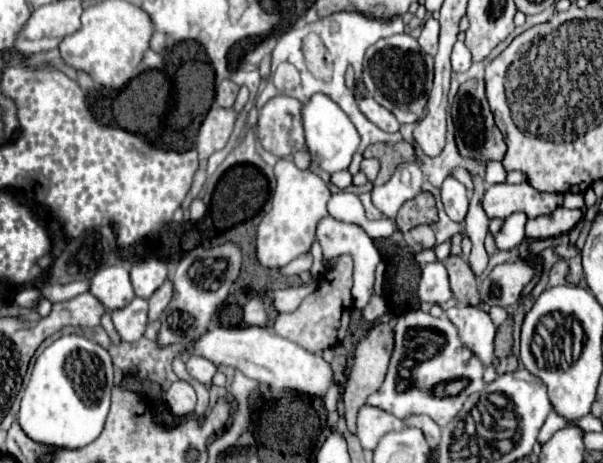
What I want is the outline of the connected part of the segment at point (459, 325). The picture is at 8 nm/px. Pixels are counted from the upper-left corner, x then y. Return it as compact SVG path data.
M454 306L446 310L446 316L458 330L462 344L476 356L484 366L490 366L494 360L494 334L496 326L490 320L488 312L474 306Z

